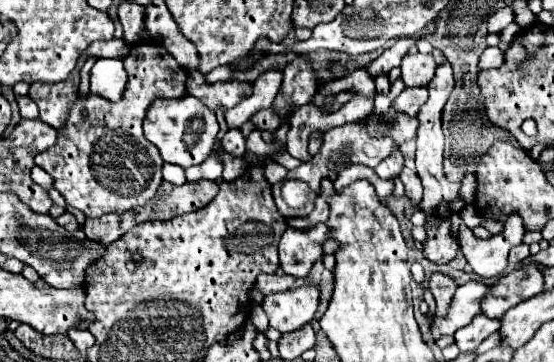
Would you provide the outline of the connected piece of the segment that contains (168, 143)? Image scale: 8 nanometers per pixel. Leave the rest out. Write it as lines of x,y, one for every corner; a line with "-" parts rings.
182,96
178,100
156,100
144,120
144,136
158,148
162,160
182,168
202,164
202,160
210,156
218,130
220,126
216,114
194,96

